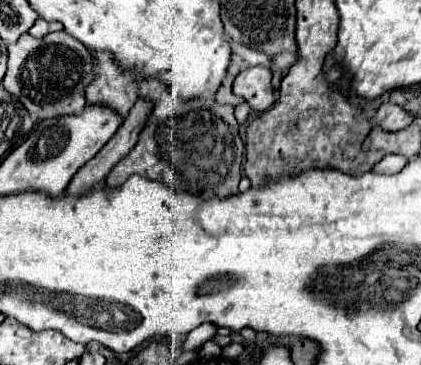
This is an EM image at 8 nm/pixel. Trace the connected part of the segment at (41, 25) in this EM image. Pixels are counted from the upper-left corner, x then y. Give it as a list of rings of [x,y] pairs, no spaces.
[[[38,18],[36,24],[28,30],[28,34],[34,36],[34,38],[44,38],[46,34],[56,32],[56,30],[62,30],[62,24],[60,22],[46,22],[44,18]]]

